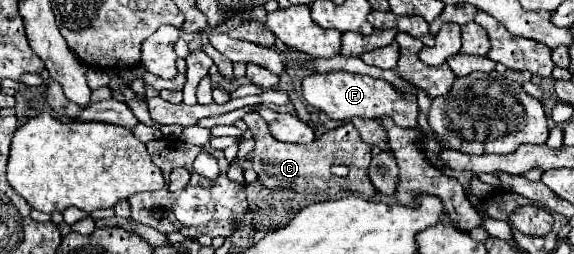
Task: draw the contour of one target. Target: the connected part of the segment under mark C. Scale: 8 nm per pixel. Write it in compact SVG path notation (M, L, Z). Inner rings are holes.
M247 113L246 125L254 133L252 137L256 141L256 147L252 151L252 165L264 187L294 189L298 193L312 193L312 195L320 195L320 197L328 197L328 199L336 199L346 193L360 193L364 197L372 197L376 193L376 189L370 183L368 173L364 169L370 163L370 145L360 139L360 133L356 131L354 125L350 125L350 123L340 125L340 127L320 135L310 145L274 141L274 137L270 137L266 121L258 113ZM332 165L350 165L352 171L346 177L336 177L330 171Z

